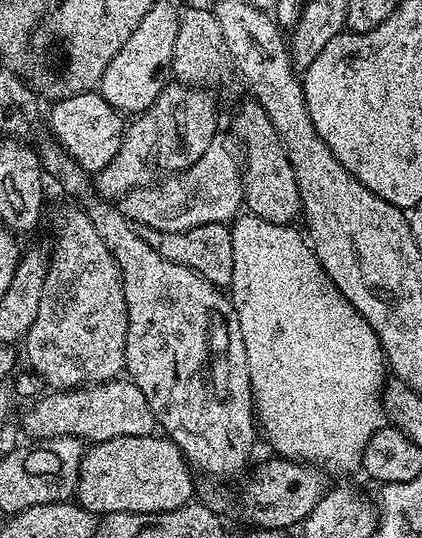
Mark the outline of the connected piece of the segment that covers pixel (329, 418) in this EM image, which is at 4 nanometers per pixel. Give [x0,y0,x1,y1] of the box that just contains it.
[230,214,386,473]

